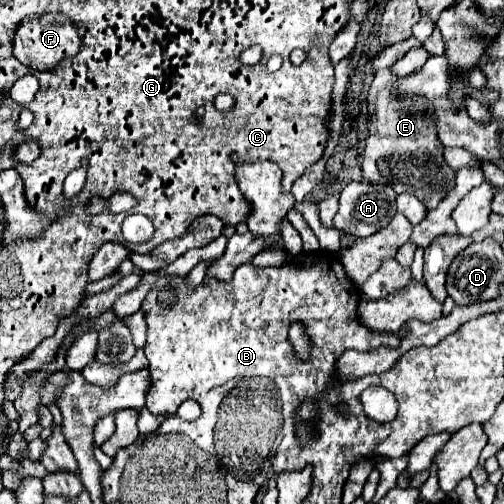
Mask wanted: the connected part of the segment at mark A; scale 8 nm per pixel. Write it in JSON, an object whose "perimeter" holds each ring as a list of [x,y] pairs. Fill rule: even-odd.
{"perimeter":[[[350,182],[340,194],[338,212],[334,216],[334,228],[346,230],[356,238],[366,238],[382,230],[384,226],[388,226],[394,214],[396,214],[396,192],[392,190],[392,186],[376,186],[370,182]]]}

